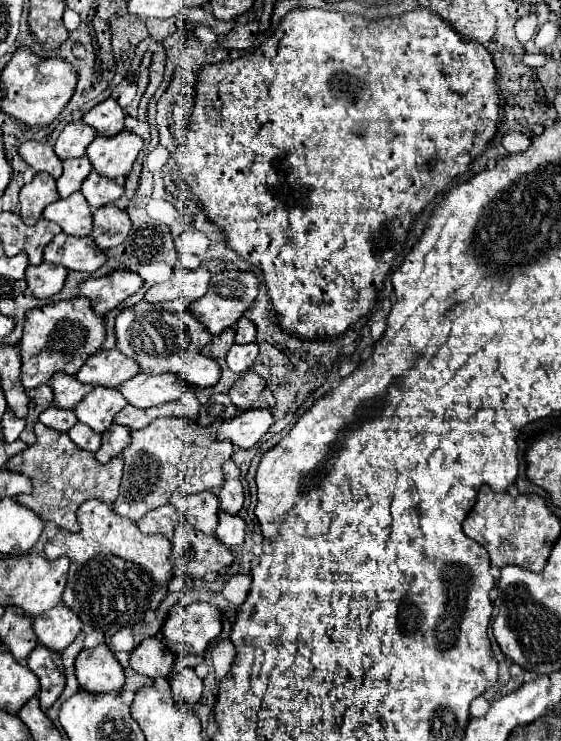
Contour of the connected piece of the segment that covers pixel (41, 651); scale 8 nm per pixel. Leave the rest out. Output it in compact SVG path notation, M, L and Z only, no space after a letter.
M39 644L31 650L27 658L27 666L41 682L39 702L41 702L41 708L47 710L65 688L65 670L63 670L61 656L59 652L53 652L43 644Z

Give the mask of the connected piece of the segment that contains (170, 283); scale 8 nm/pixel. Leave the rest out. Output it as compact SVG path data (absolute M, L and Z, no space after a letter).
M175 268L173 276L163 282L155 284L145 292L147 302L163 302L163 300L177 300L183 298L187 302L195 302L207 292L211 272L207 268L187 270L187 268Z

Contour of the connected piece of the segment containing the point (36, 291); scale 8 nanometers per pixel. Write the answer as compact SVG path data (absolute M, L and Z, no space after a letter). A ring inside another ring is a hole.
M43 262L39 266L27 266L25 280L29 290L33 292L35 298L51 298L63 288L67 270L57 264Z

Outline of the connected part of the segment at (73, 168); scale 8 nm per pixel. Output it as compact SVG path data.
M87 156L81 158L73 158L73 160L65 160L63 162L63 174L57 180L57 190L61 198L71 196L73 192L77 192L81 188L81 182L89 176L89 172L93 170L91 162Z

